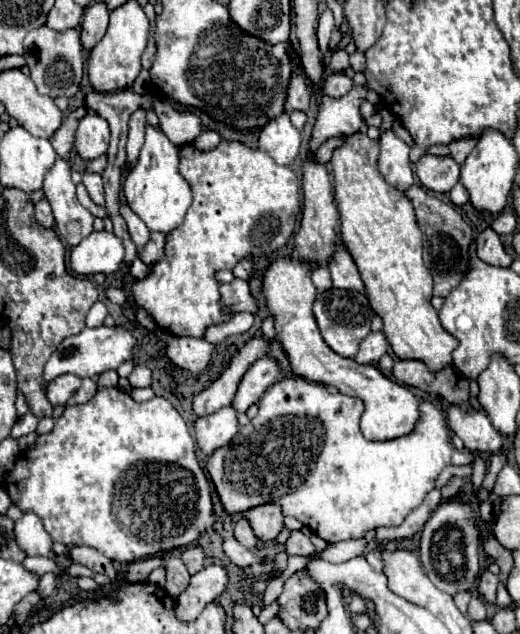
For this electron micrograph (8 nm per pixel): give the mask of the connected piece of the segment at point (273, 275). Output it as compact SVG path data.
M284 256L268 264L262 280L262 294L276 326L276 342L288 354L292 372L318 384L336 386L340 394L356 396L364 402L364 414L360 418L360 430L368 440L392 440L410 434L420 420L418 398L410 388L386 378L374 364L358 364L352 358L336 354L320 336L312 304L316 300L316 288L310 280L312 270L298 256Z

